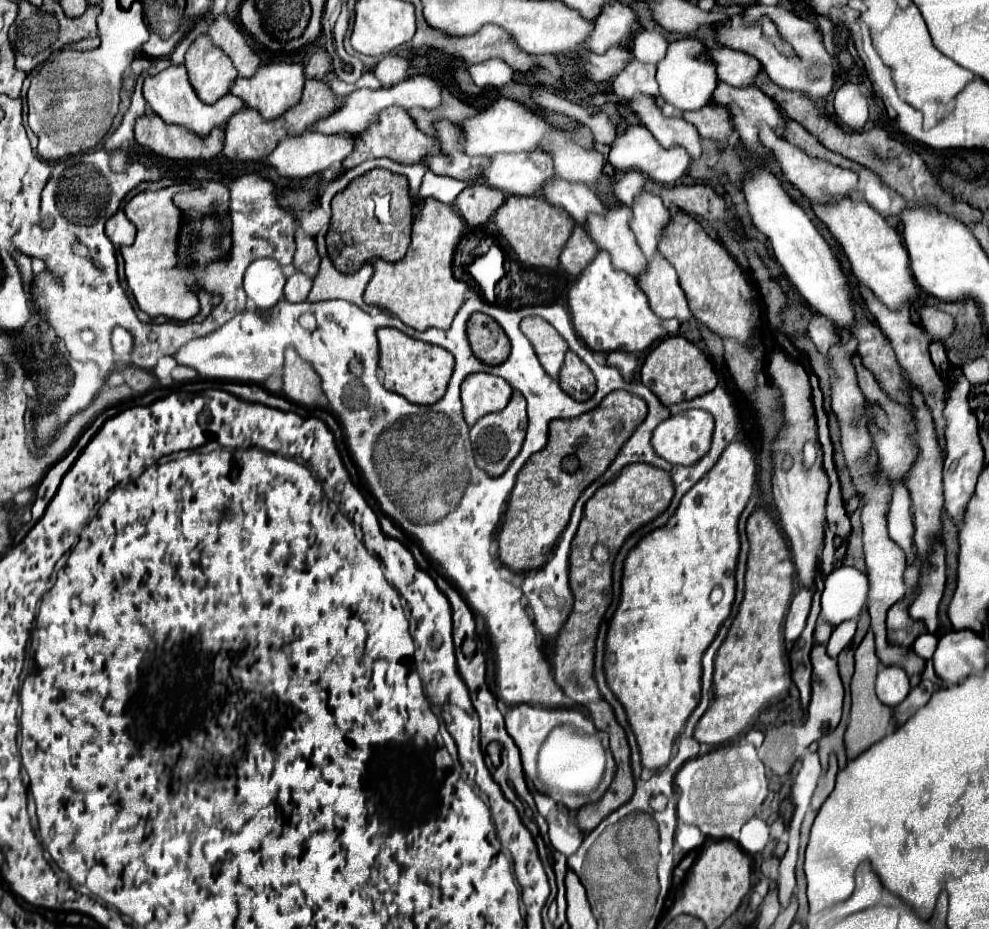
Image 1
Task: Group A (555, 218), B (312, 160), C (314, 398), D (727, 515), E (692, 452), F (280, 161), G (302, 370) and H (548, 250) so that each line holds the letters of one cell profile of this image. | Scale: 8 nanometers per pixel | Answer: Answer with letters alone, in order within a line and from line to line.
A H
B F
C G
D
E

